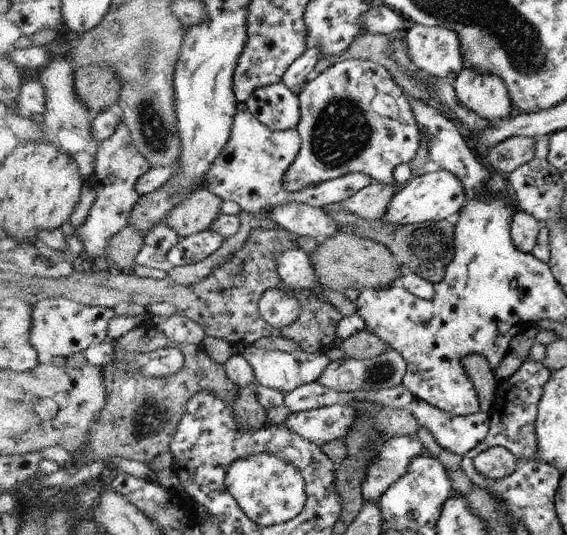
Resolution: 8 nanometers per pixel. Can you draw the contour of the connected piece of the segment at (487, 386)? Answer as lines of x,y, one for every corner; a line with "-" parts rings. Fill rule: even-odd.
481,355
464,357
463,365
479,393
480,412
489,413
495,400
497,380
490,368
490,360

